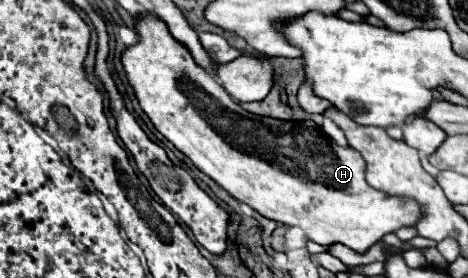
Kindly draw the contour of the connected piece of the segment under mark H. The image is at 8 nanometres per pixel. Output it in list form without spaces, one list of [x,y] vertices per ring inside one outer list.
[[[142,16],[136,20],[136,30],[140,42],[122,54],[122,64],[142,110],[164,138],[168,138],[200,172],[220,184],[232,198],[252,206],[256,212],[274,222],[302,228],[306,236],[318,244],[344,244],[360,254],[380,242],[386,234],[416,226],[422,216],[418,202],[372,188],[364,178],[366,162],[354,148],[340,148],[332,144],[322,132],[318,132],[318,128],[308,128],[300,122],[262,118],[242,110],[214,76],[196,66],[194,58],[172,38],[162,20]]]

